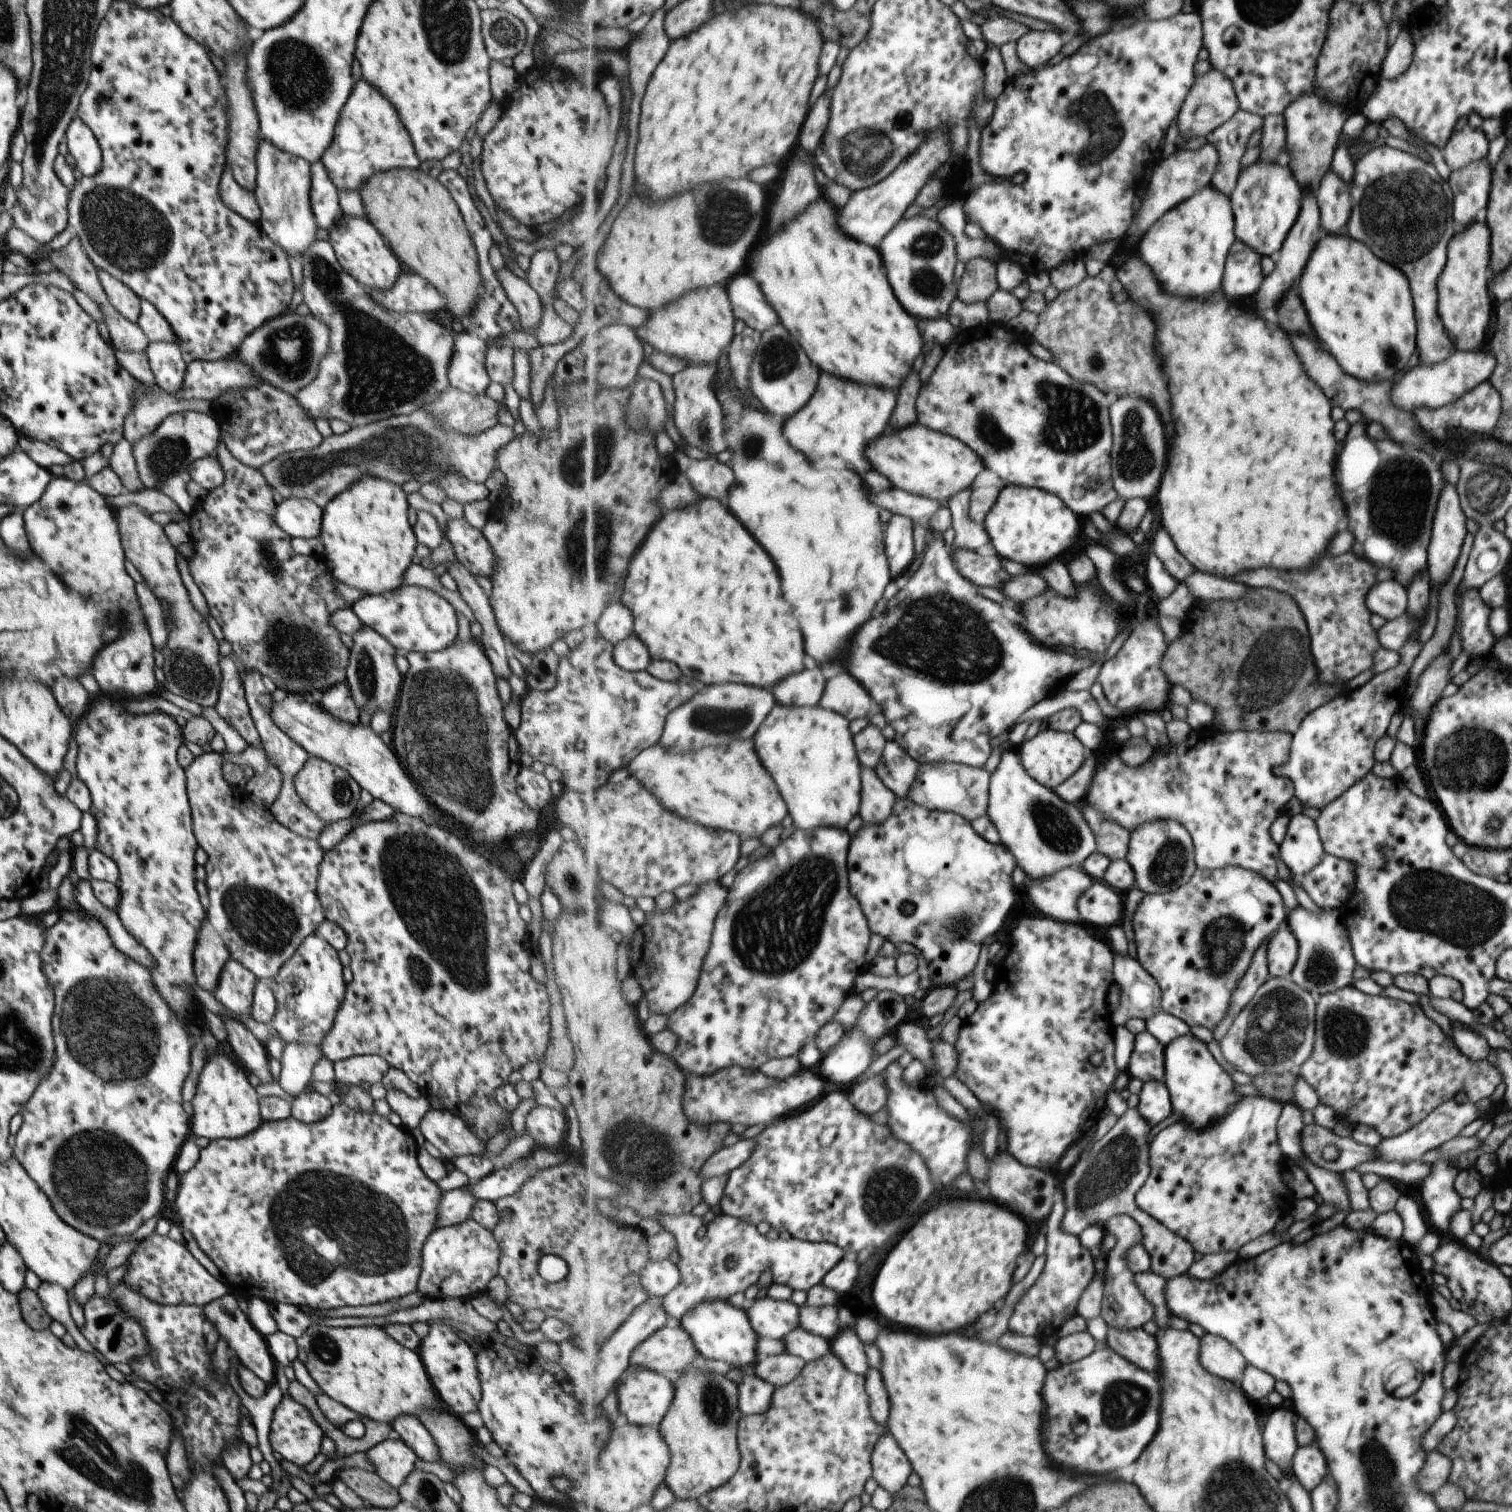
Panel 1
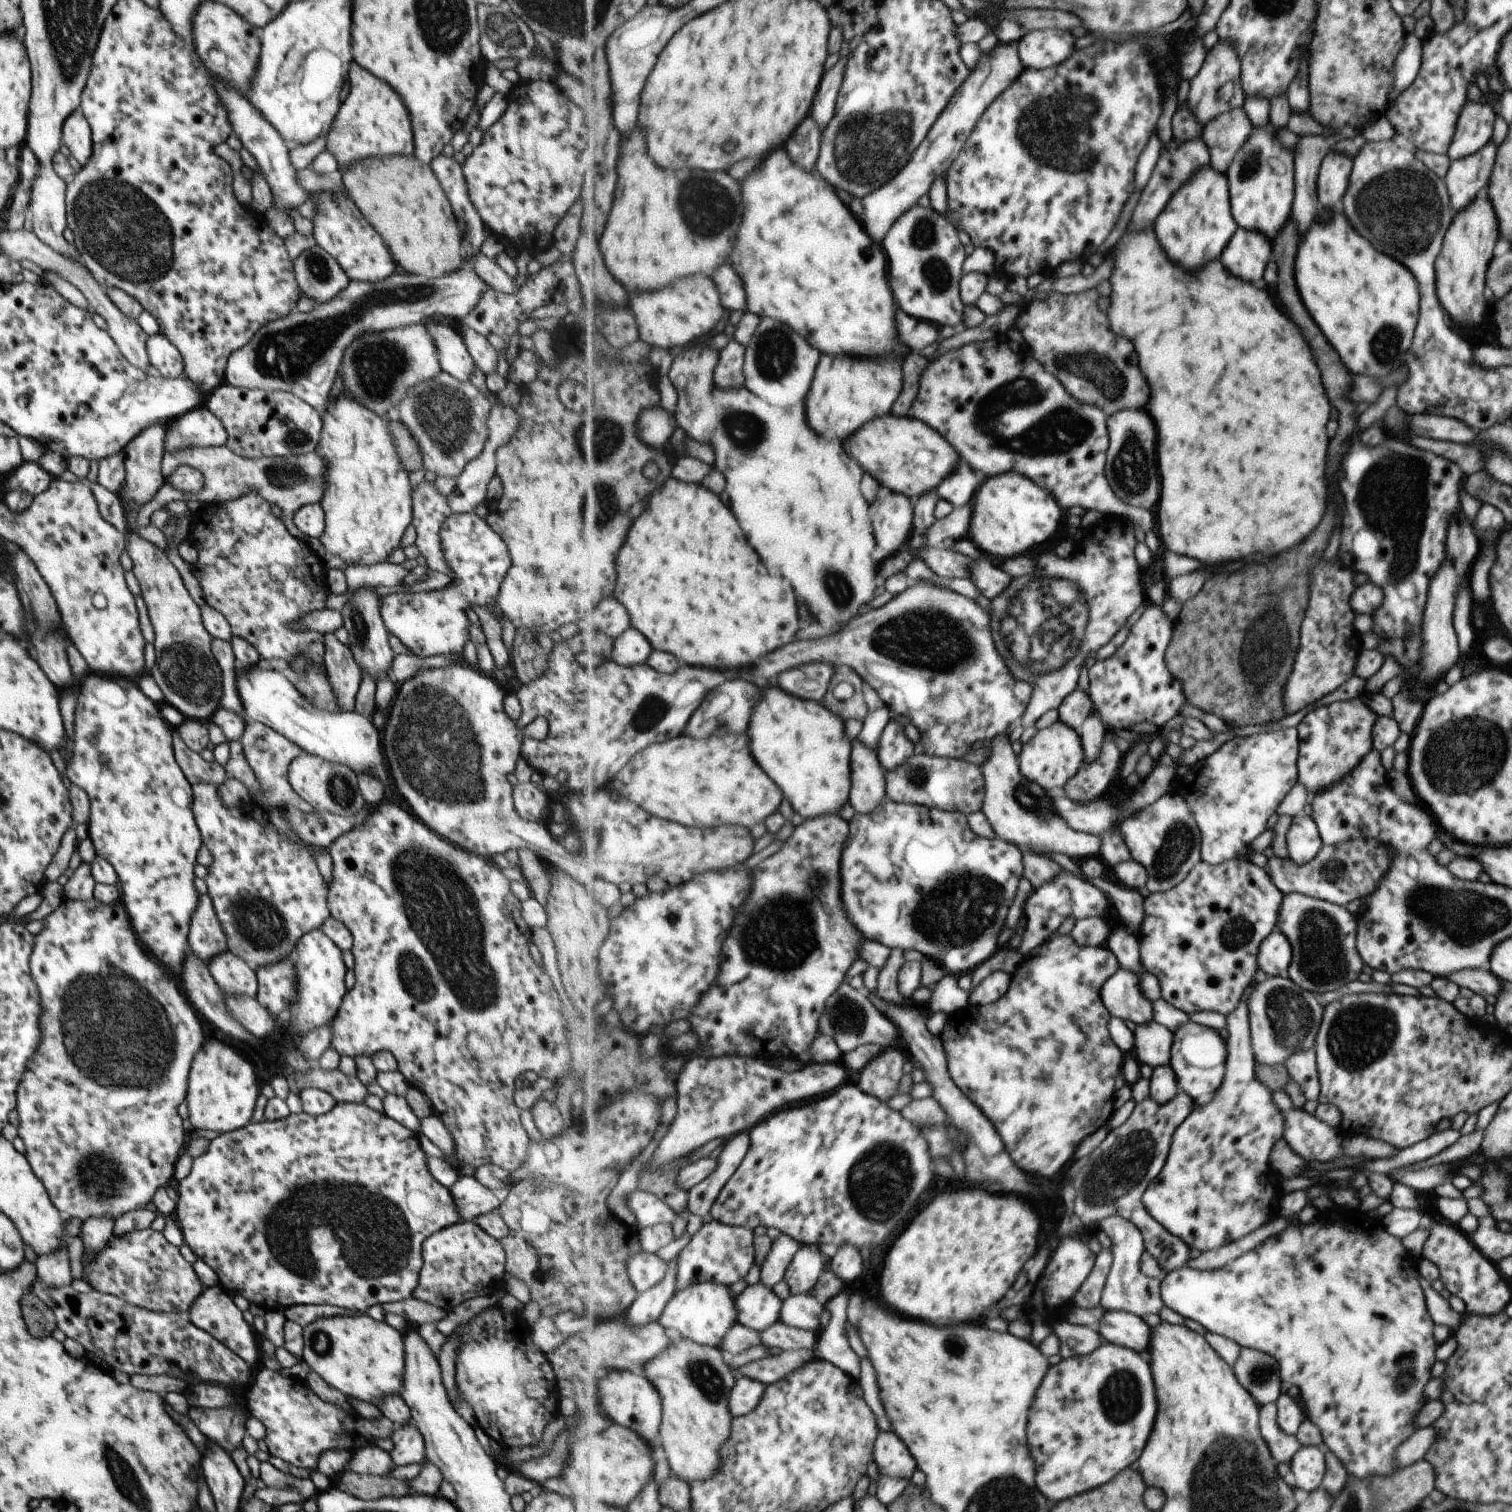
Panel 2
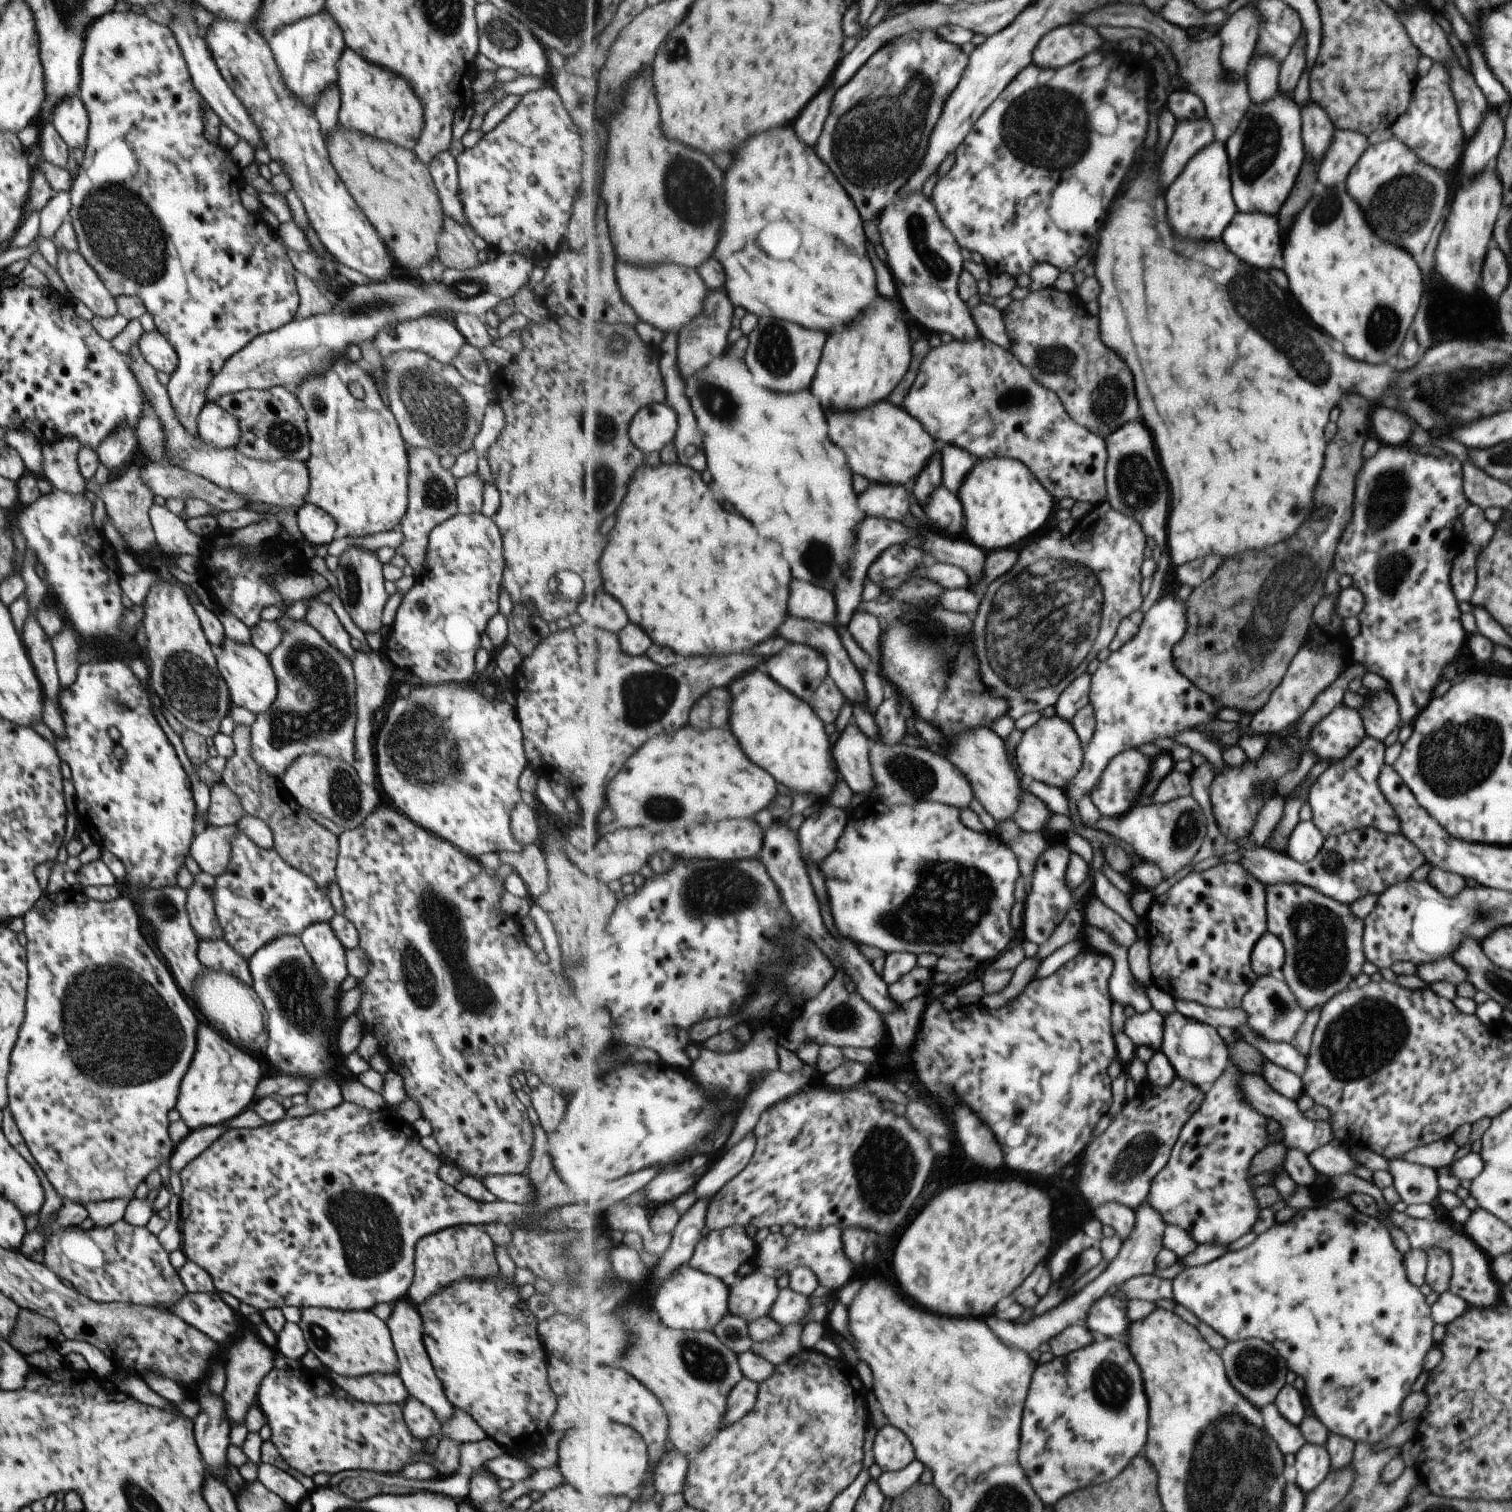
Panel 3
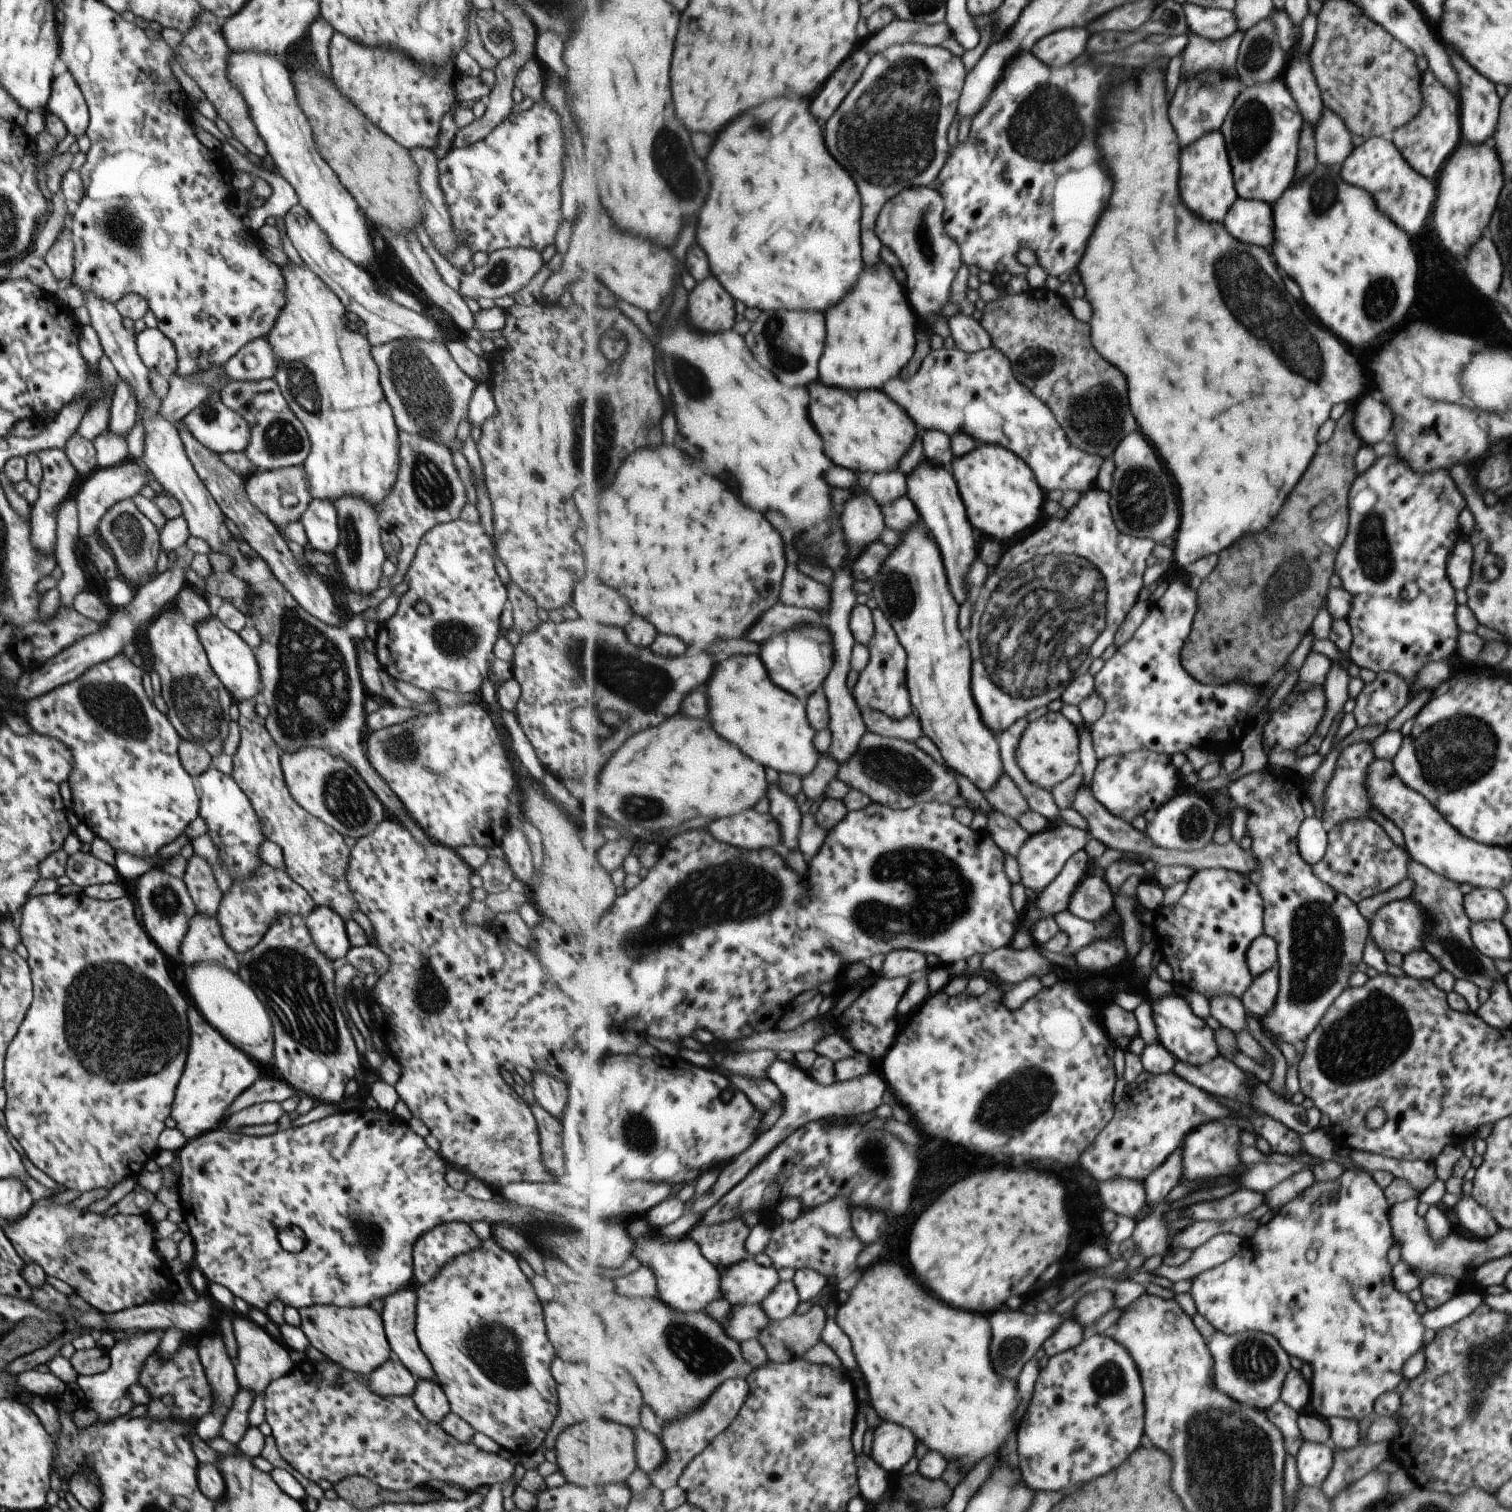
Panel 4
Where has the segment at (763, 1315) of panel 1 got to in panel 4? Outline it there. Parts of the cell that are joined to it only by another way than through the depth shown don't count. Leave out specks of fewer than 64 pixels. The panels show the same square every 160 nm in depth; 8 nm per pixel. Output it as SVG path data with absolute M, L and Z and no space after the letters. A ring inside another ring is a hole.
M754 1259L744 1260L722 1275L722 1292L733 1307L759 1305L779 1283L779 1272L775 1267L762 1266Z

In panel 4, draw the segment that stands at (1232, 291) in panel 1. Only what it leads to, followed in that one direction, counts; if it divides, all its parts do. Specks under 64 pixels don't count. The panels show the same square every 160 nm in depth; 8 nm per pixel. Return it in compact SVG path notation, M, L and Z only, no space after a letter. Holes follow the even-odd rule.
M1239 198L1223 223L1237 240L1265 248L1271 244L1271 224L1274 224L1271 214L1269 204Z

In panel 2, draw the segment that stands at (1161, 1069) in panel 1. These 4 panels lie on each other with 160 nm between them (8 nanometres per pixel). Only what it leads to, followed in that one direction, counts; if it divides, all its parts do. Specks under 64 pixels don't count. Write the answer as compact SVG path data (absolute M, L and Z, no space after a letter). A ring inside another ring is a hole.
M1153 1019L1137 1026L1133 1035L1135 1044L1132 1050L1140 1066L1150 1064L1157 1068L1171 1064L1174 1032L1170 1028Z

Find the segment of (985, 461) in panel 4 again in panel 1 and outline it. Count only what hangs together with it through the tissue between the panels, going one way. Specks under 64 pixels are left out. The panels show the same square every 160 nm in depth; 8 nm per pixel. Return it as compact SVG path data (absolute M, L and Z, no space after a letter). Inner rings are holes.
M1008 484L1000 490L996 505L985 517L984 526L1000 557L1020 562L1030 570L1035 570L1043 567L1041 564L1057 560L1073 550L1083 530L1079 518L1064 499L1052 492Z

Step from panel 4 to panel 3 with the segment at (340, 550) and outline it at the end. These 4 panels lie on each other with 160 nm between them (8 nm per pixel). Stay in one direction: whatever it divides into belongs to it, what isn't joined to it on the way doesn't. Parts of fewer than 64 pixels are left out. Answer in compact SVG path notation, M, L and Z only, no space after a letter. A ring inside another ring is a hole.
M349 546L338 556L338 563L334 570L338 582L337 594L343 603L343 608L363 632L379 632L381 610L383 610L383 605L388 598L383 589L384 579L381 565L375 551Z

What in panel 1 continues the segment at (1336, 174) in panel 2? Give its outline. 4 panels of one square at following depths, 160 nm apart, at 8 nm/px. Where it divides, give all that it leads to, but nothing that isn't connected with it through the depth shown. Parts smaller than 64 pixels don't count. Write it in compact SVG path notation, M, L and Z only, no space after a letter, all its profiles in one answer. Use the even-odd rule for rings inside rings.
M1325 172L1317 190L1317 206L1321 214L1321 228L1327 234L1337 234L1343 224L1347 222L1347 216L1351 214L1351 192L1347 192L1347 183L1335 176L1333 172Z

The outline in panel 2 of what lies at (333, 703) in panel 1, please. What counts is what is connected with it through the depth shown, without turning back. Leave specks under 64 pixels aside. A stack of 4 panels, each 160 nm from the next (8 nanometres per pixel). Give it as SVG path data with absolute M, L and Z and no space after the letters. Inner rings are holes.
M323 633L322 641L324 644L322 664L339 708L341 712L353 712L355 692L360 682L360 668L348 646L339 643L333 633Z

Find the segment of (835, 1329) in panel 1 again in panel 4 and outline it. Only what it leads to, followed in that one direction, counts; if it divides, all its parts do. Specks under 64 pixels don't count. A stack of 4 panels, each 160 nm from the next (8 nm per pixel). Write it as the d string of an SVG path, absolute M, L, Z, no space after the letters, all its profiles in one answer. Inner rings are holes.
M791 1280L781 1281L761 1305L772 1321L793 1316L801 1301L797 1285Z

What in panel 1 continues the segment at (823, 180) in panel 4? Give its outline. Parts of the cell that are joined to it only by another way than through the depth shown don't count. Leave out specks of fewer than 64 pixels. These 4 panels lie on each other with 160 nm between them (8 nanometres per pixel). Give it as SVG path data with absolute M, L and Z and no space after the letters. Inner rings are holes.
M821 196L805 212L779 226L777 232L767 234L755 246L749 268L765 292L767 302L773 302L781 322L787 330L797 334L797 340L807 350L809 358L819 364L821 370L861 384L897 388L923 352L923 338L913 316L899 304L887 280L883 262L879 250L847 236L839 228L835 206Z

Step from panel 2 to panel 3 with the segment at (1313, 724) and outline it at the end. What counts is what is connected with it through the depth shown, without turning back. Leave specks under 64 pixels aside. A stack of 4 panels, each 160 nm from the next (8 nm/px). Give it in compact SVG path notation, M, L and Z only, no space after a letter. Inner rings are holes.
M1341 704L1312 728L1307 749L1315 752L1317 761L1328 758L1330 765L1348 755L1364 736L1358 712Z

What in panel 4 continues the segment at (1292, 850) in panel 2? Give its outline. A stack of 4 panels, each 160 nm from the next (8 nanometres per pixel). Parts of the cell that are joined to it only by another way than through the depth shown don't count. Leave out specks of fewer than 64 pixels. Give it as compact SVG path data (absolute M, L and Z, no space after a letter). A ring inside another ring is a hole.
M1313 817L1304 818L1300 825L1296 845L1299 847L1301 858L1313 866L1321 860L1327 844L1326 830L1321 819Z

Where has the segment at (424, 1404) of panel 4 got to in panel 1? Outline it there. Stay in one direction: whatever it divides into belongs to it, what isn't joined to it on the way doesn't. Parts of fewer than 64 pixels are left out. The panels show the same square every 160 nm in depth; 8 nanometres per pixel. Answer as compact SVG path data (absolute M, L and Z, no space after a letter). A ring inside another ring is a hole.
M390 1436L369 1448L365 1455L373 1466L373 1473L394 1489L403 1484L407 1474L413 1471L417 1462L417 1458L409 1446L405 1446L399 1438Z

